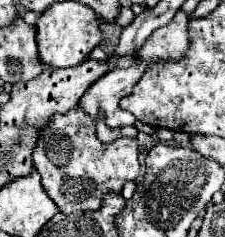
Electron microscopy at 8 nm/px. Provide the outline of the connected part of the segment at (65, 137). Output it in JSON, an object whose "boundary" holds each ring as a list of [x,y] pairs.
{"boundary":[[[78,107],[66,115],[56,115],[52,125],[42,129],[34,149],[34,165],[42,177],[44,191],[62,213],[100,209],[108,191],[122,191],[122,185],[140,173],[136,139],[102,143],[94,133],[94,121]]]}

